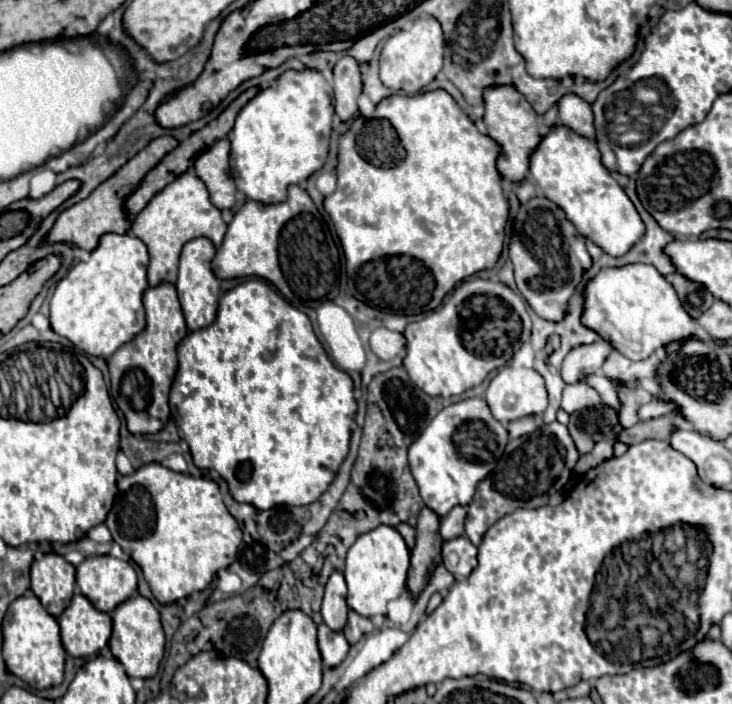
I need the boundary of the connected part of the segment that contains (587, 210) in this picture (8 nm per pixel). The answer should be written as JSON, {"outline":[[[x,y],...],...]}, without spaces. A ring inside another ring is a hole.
{"outline":[[[555,125],[539,143],[537,151],[531,155],[531,165],[529,165],[529,175],[531,179],[539,185],[541,193],[553,201],[557,207],[561,207],[567,215],[567,219],[575,225],[579,235],[601,247],[605,253],[611,257],[623,257],[645,233],[645,225],[627,197],[627,193],[619,187],[619,183],[607,173],[607,169],[601,163],[601,153],[593,141],[587,141],[585,137],[575,137],[571,129],[563,129],[563,125]]]}

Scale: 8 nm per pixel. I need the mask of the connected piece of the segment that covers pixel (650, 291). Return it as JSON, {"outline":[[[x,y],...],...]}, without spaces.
{"outline":[[[625,265],[619,269],[601,269],[599,275],[589,283],[585,291],[585,301],[587,309],[583,313],[583,325],[595,329],[601,337],[607,337],[607,341],[611,341],[617,351],[633,361],[647,359],[657,349],[667,347],[675,341],[687,341],[697,333],[695,319],[683,309],[677,291],[653,265]]]}

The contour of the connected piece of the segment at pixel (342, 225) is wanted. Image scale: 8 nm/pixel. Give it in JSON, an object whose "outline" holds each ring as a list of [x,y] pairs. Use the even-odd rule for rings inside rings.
{"outline":[[[429,91],[417,97],[401,97],[391,95],[383,99],[373,119],[357,117],[351,123],[351,129],[341,135],[339,139],[339,165],[337,165],[337,191],[329,197],[325,197],[325,211],[329,213],[335,231],[341,239],[341,247],[347,259],[347,287],[349,293],[367,303],[369,307],[375,307],[383,313],[393,315],[419,315],[423,311],[431,311],[441,305],[445,295],[465,277],[471,277],[477,271],[491,269],[499,261],[499,255],[503,251],[505,241],[505,223],[509,217],[509,203],[501,189],[501,175],[497,171],[497,157],[501,153],[501,147],[497,141],[493,141],[489,135],[483,135],[477,131],[475,123],[461,111],[461,107],[455,103],[455,99],[447,91]]]}

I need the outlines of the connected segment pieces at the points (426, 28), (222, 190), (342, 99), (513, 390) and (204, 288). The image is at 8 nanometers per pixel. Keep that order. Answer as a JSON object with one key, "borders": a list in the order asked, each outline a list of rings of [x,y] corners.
{"borders":[[[[417,19],[409,31],[401,31],[383,45],[381,51],[381,83],[393,91],[401,91],[405,95],[419,93],[425,85],[429,85],[443,65],[443,49],[445,39],[439,21],[435,19]]],[[[217,141],[209,151],[195,159],[195,173],[205,183],[211,203],[217,209],[231,209],[235,205],[235,181],[229,169],[229,141]]],[[[343,57],[333,69],[335,113],[341,121],[351,121],[357,115],[357,97],[361,93],[361,71],[353,57]]],[[[503,367],[491,379],[487,393],[485,393],[485,401],[497,421],[509,423],[509,421],[521,419],[525,415],[541,415],[547,409],[547,389],[543,385],[543,379],[539,377],[539,373],[535,373],[535,369]]],[[[199,237],[199,239],[193,239],[193,241],[185,243],[185,247],[181,251],[179,279],[175,283],[175,289],[177,289],[179,303],[181,303],[181,309],[183,309],[183,315],[185,315],[187,331],[197,331],[197,329],[209,327],[215,321],[217,301],[219,301],[221,291],[219,291],[219,279],[211,271],[213,257],[215,257],[215,247],[205,237]]]]}

